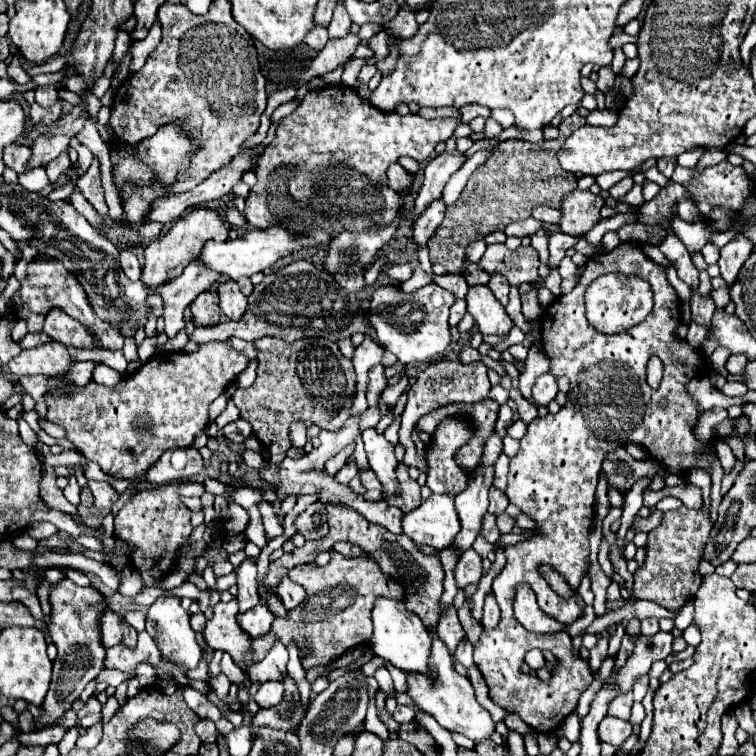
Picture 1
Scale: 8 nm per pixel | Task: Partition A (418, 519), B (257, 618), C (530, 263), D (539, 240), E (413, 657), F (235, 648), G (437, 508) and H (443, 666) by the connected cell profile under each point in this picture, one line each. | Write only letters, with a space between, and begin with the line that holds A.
A G
B
C
D
E
F
H

